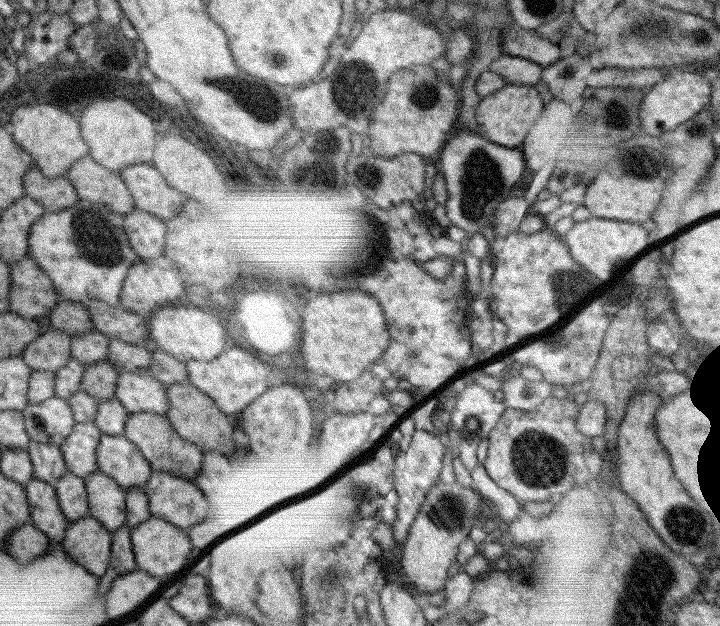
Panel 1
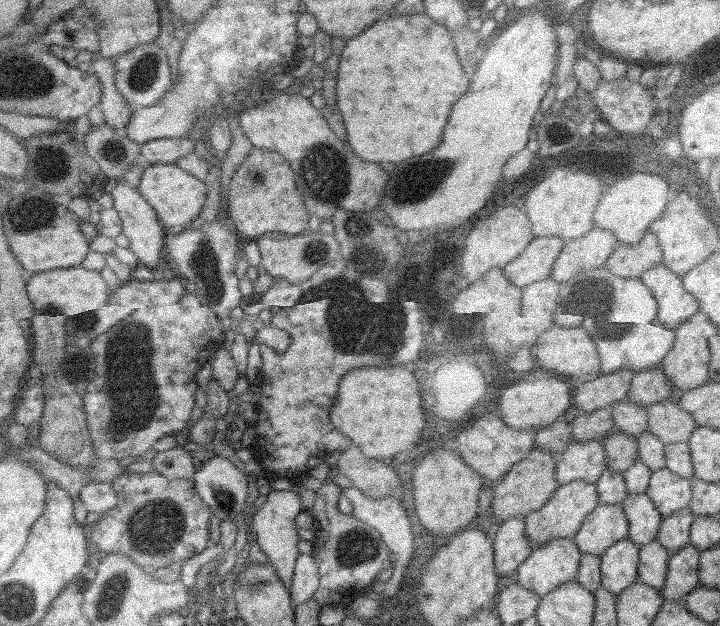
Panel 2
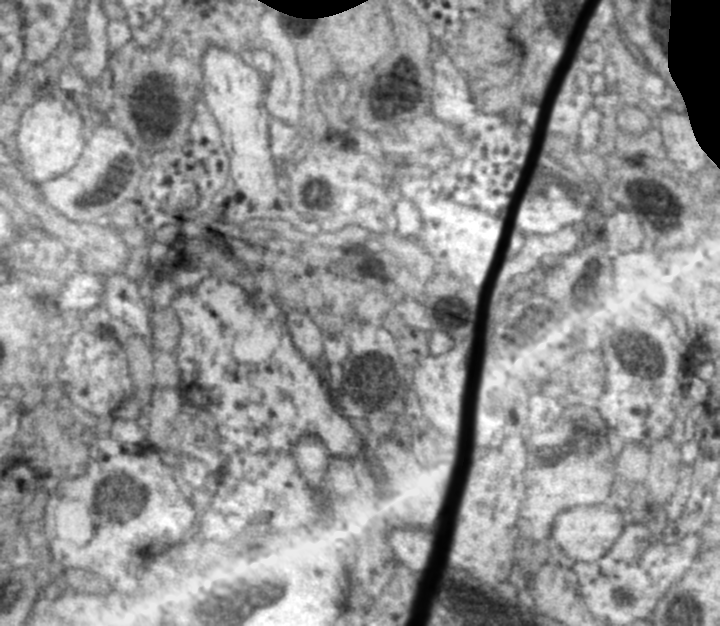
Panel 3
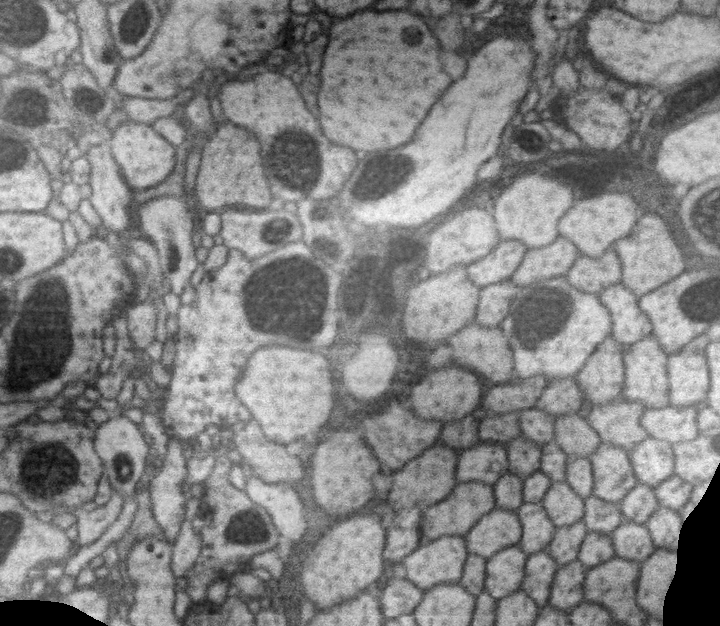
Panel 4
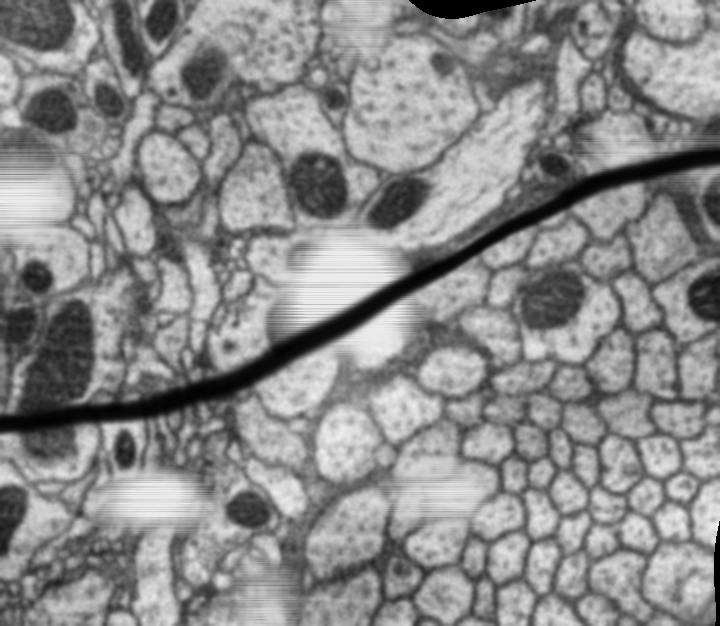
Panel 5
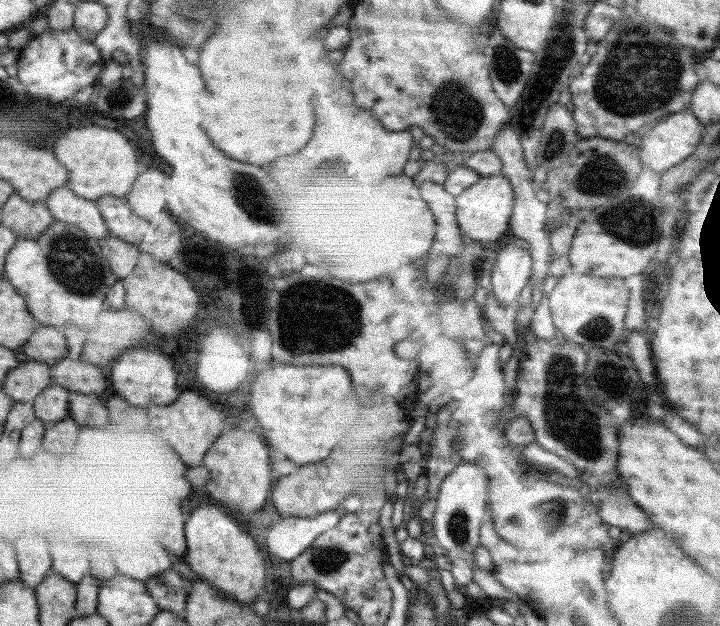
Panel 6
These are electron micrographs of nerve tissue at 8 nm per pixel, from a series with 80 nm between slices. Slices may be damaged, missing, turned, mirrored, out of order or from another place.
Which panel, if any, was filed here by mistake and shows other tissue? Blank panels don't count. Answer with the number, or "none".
3

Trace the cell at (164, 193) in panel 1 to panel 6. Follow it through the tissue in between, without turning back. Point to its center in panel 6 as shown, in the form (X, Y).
(118, 218)

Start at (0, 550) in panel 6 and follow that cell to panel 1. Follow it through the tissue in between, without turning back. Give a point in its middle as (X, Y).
(44, 514)

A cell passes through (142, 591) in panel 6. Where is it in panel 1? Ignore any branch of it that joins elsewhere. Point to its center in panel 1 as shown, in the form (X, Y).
(158, 548)

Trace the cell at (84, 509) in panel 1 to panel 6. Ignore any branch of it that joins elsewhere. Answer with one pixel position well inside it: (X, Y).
(33, 562)

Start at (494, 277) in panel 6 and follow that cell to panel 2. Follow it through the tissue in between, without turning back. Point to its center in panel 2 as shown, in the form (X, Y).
(141, 225)

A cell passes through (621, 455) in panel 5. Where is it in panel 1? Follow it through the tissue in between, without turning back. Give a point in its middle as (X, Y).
(7, 390)

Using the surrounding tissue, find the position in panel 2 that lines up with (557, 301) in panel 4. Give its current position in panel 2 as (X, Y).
(601, 284)

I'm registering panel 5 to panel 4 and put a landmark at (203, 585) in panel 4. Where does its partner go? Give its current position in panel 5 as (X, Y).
(204, 567)

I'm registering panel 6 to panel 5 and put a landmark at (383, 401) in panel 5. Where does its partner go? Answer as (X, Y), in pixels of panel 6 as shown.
(209, 431)

